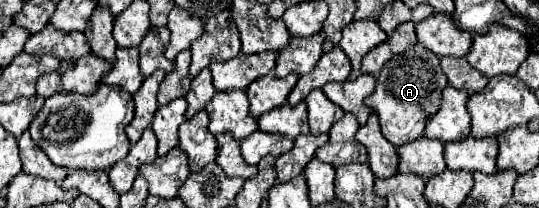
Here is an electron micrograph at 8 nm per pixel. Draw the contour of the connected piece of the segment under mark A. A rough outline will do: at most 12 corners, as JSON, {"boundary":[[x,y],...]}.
{"boundary":[[414,43],[366,99],[400,147],[422,135],[448,79]]}

